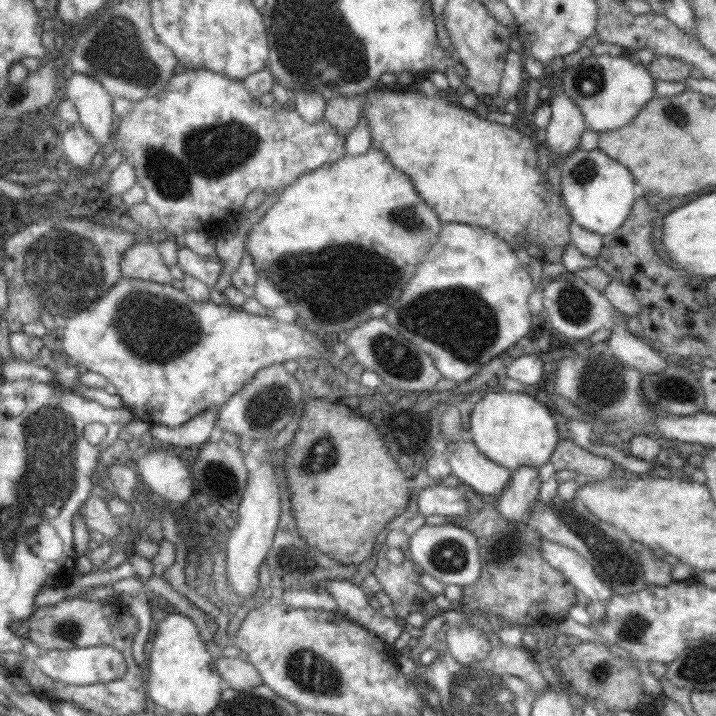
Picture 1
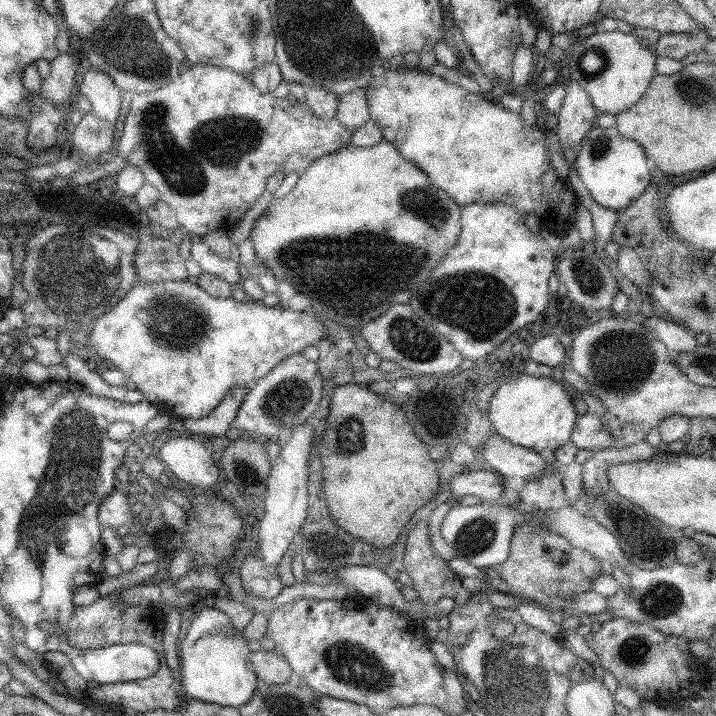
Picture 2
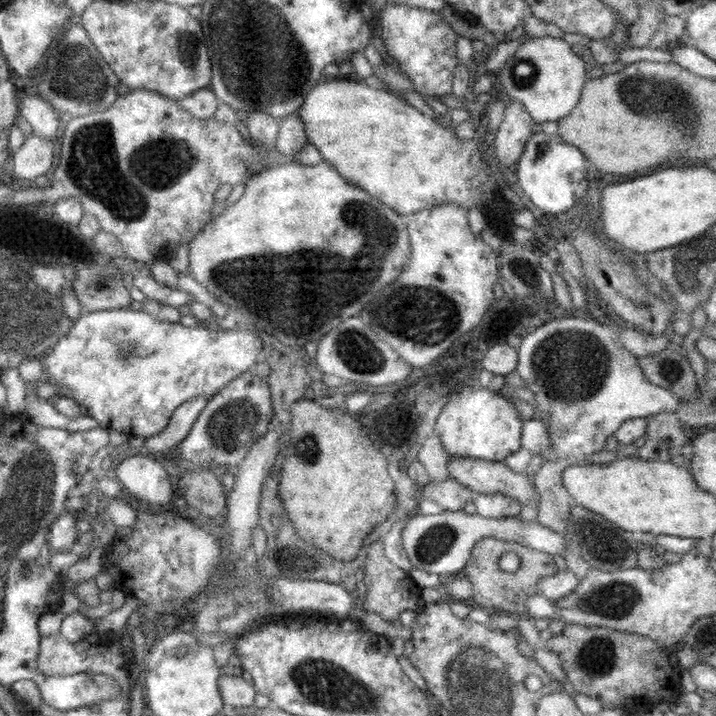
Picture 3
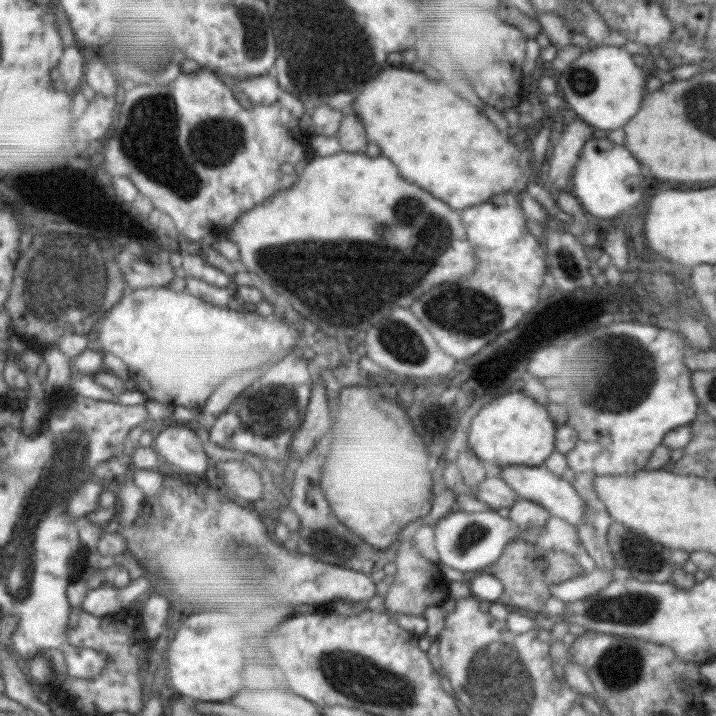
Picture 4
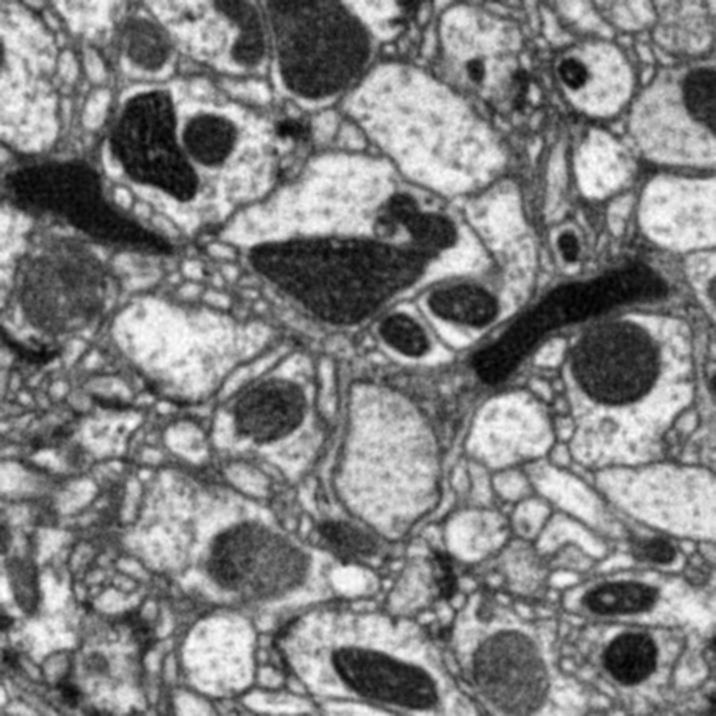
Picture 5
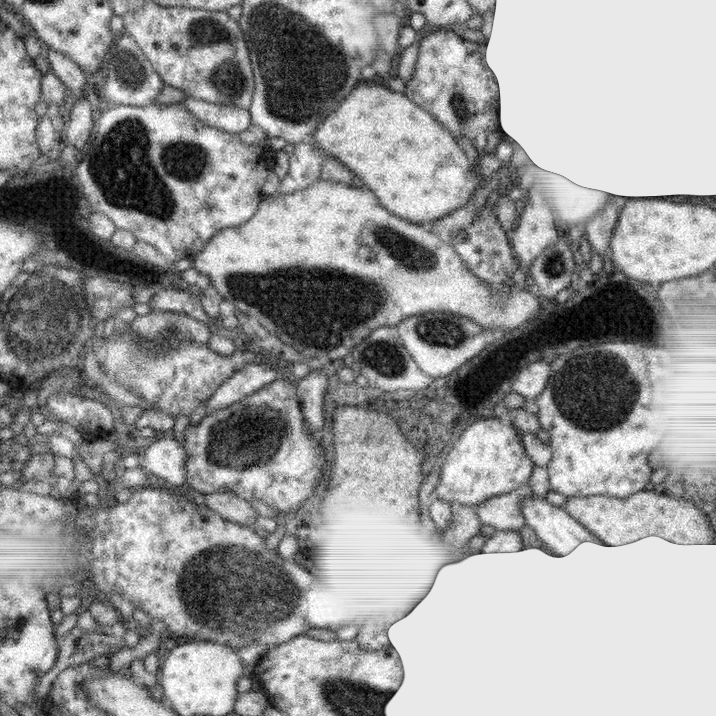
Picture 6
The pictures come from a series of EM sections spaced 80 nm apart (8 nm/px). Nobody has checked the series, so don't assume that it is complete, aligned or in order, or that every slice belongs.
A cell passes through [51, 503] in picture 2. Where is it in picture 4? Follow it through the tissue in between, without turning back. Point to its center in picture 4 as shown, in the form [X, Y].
[25, 557]

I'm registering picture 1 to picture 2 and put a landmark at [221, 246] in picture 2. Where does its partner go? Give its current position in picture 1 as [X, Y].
[203, 253]

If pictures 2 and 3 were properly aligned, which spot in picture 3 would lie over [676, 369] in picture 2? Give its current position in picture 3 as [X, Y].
[627, 370]

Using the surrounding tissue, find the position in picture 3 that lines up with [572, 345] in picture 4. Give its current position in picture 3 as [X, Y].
[525, 341]

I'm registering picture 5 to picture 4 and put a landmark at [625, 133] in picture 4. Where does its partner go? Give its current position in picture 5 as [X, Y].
[623, 122]

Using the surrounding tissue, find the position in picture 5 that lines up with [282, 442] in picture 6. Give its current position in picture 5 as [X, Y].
[301, 416]

